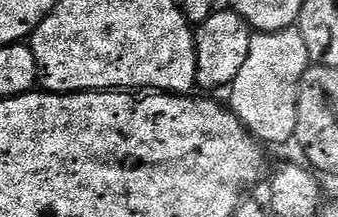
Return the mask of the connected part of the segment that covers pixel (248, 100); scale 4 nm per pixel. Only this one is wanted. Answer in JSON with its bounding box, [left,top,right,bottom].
[229,27,310,144]

